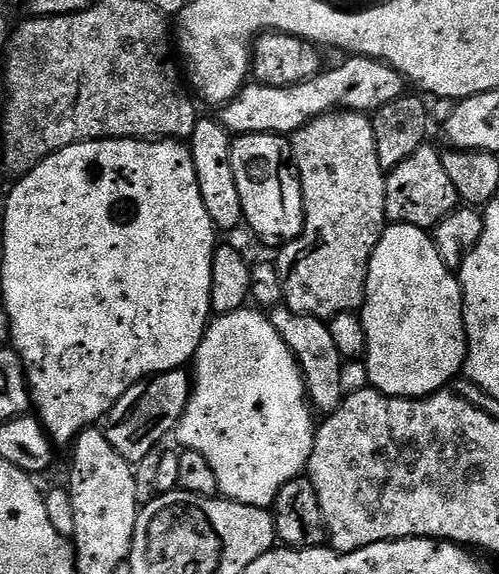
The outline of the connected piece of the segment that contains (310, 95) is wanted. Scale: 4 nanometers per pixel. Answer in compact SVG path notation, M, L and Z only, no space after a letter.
M350 55L343 65L320 71L312 79L288 87L268 87L247 83L242 90L220 109L220 120L227 133L243 137L249 133L293 135L312 119L325 113L349 111L373 115L384 103L403 96L404 78L391 65L374 57Z

